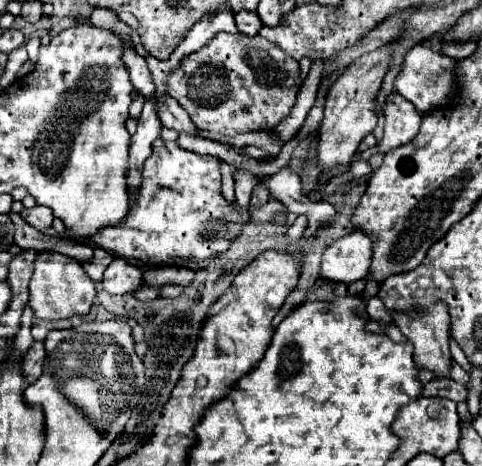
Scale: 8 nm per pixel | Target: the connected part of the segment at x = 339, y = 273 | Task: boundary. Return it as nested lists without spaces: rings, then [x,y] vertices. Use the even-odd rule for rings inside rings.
[[[352,231],[334,241],[322,255],[322,279],[352,283],[368,275],[372,261],[372,239],[364,231]]]

